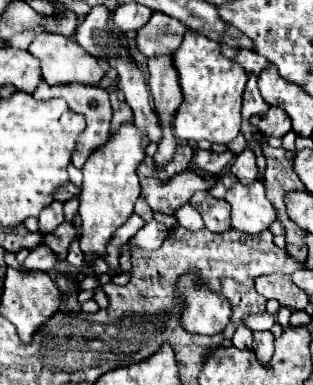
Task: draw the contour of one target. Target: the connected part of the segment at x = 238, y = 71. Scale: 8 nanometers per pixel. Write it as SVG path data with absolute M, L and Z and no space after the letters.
M187 30L181 46L171 56L183 90L183 102L173 120L175 136L185 142L209 140L213 144L229 144L241 126L241 102L249 78L245 68L223 56L221 44L205 38L199 30Z

